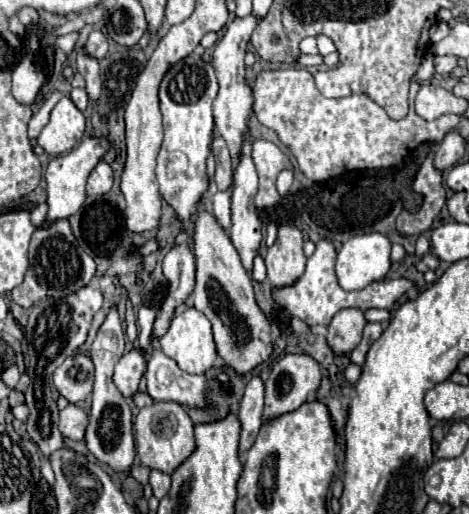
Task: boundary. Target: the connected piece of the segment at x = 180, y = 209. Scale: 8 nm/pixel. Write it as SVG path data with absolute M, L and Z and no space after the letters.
M186 57L174 63L160 83L160 111L164 117L164 143L158 155L156 177L162 199L174 209L176 219L186 221L198 211L202 195L208 191L212 177L206 171L206 159L210 155L214 117L212 101L218 93L216 73L210 63Z

